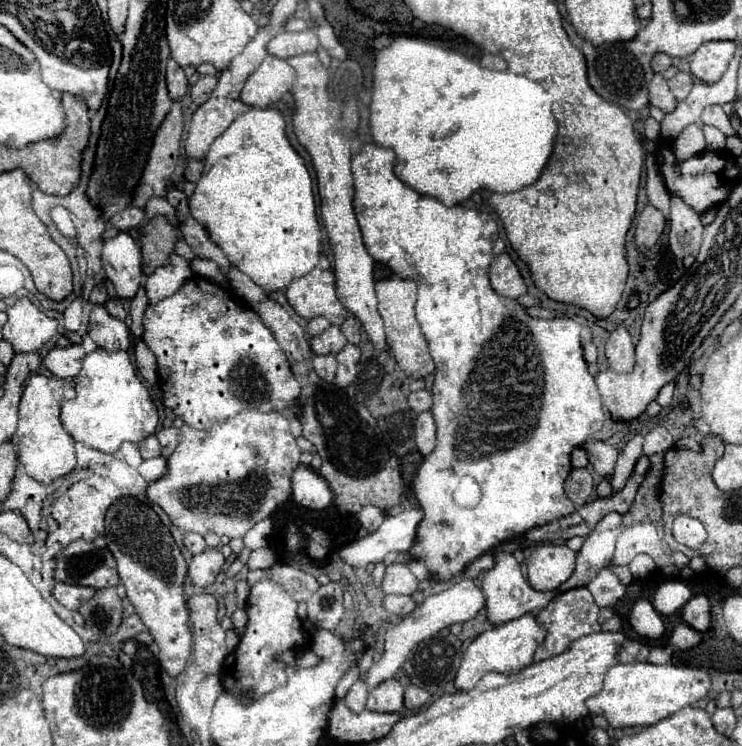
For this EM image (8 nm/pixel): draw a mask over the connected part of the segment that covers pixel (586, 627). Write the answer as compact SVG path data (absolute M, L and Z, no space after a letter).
M581 587L581 589L571 589L571 591L563 593L563 595L557 595L557 597L541 611L541 615L537 617L539 623L547 627L547 637L545 637L545 641L537 647L535 659L549 659L549 657L553 657L553 655L563 653L565 649L569 649L569 645L571 645L573 641L577 641L577 637L597 633L597 631L599 631L597 617L599 617L599 607L595 605L589 589Z

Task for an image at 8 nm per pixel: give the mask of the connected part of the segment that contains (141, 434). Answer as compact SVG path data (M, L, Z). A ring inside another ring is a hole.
M97 347L85 355L81 375L77 377L77 397L63 403L61 421L75 441L87 447L113 453L123 441L143 441L159 429L159 411L143 381L137 377L129 351L107 351Z

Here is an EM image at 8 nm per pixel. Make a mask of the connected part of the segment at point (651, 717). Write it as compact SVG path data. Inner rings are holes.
M615 663L605 673L605 687L599 695L591 697L587 701L587 707L591 713L603 715L611 727L643 727L653 725L661 719L667 719L675 713L679 713L685 707L693 707L697 701L703 701L709 697L711 691L711 677L705 669L697 667L677 667L677 665L651 665L651 663Z

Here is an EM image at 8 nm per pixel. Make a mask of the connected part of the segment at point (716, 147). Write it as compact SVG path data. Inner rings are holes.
M705 125L703 135L707 141L707 151L723 151L725 149L725 133L719 131L717 127Z

